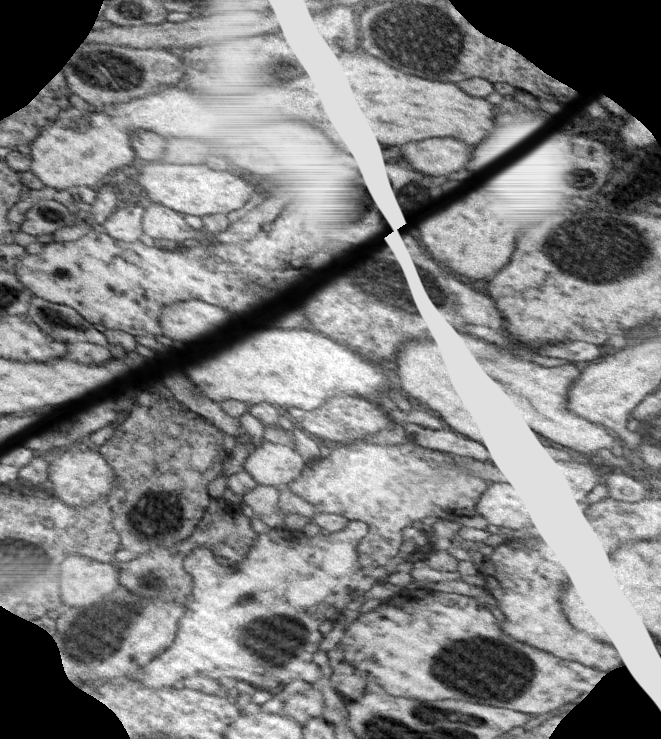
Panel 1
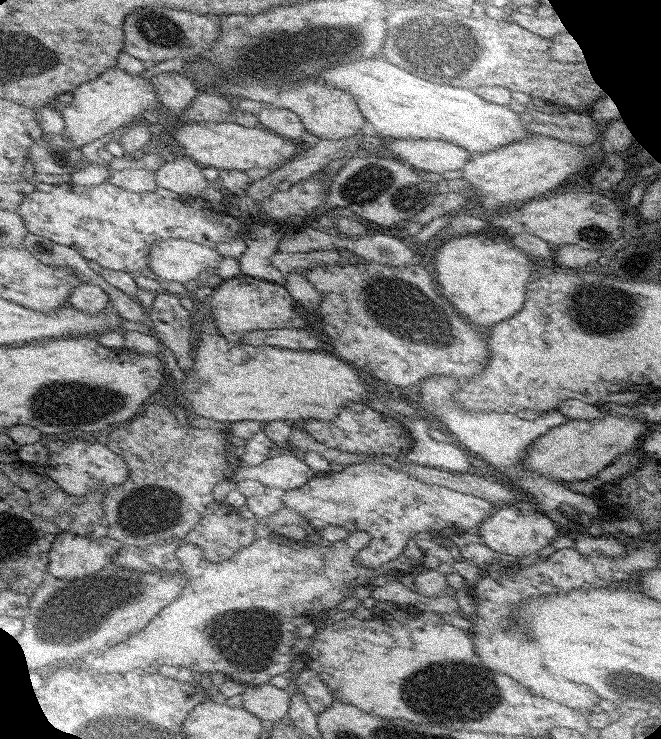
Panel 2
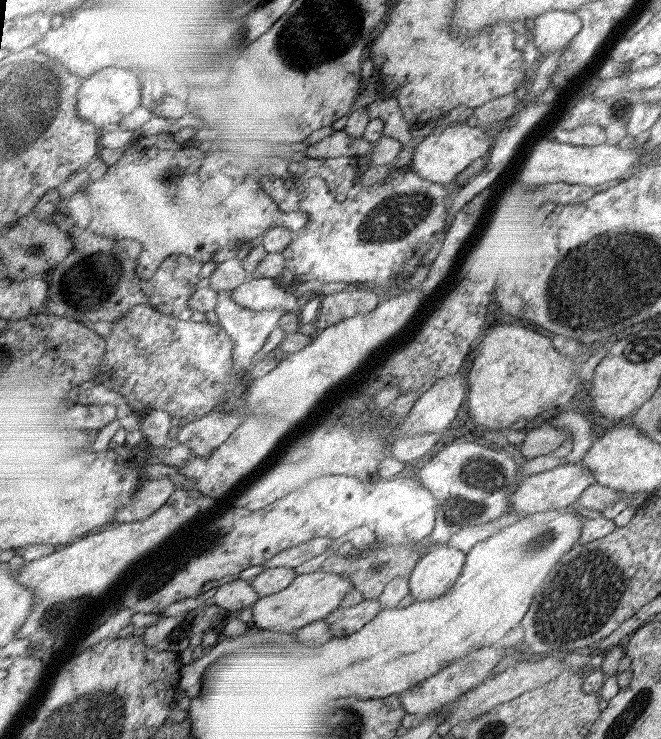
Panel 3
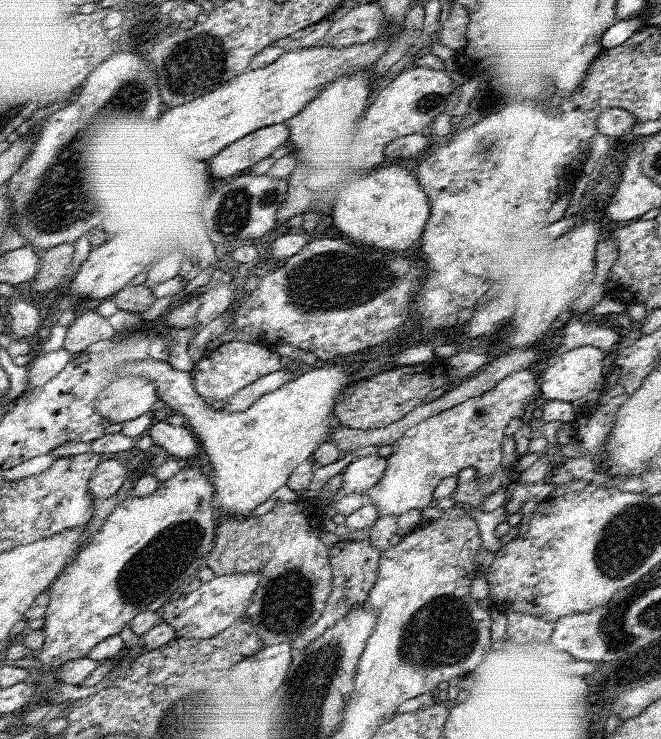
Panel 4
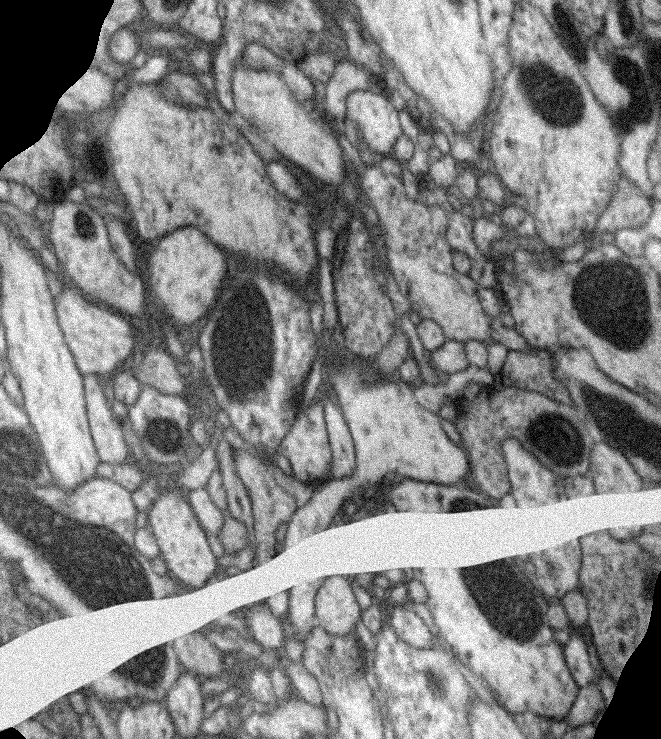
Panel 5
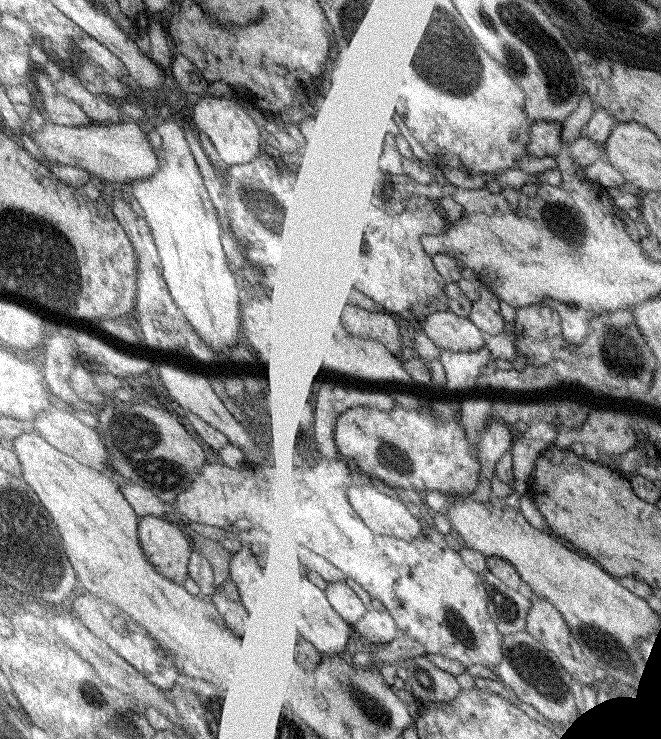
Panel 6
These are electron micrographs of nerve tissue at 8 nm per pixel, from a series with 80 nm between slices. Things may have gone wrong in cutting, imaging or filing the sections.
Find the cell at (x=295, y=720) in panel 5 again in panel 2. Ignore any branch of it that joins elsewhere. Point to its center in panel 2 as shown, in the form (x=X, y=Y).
(x=114, y=99)

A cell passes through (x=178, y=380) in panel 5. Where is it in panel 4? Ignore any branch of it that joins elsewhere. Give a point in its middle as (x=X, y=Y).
(x=297, y=199)

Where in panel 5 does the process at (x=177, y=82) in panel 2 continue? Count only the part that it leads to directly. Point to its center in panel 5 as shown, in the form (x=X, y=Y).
(x=185, y=699)

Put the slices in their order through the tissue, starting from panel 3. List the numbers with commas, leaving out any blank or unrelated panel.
3, 6, 1, 2, 4, 5

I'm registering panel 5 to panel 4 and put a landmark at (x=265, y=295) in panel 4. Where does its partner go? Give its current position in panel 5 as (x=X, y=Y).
(x=242, y=404)

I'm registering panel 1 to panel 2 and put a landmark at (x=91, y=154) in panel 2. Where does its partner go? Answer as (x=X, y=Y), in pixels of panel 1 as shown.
(x=66, y=206)

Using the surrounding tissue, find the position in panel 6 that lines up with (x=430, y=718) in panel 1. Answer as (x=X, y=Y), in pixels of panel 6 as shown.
(x=520, y=52)

